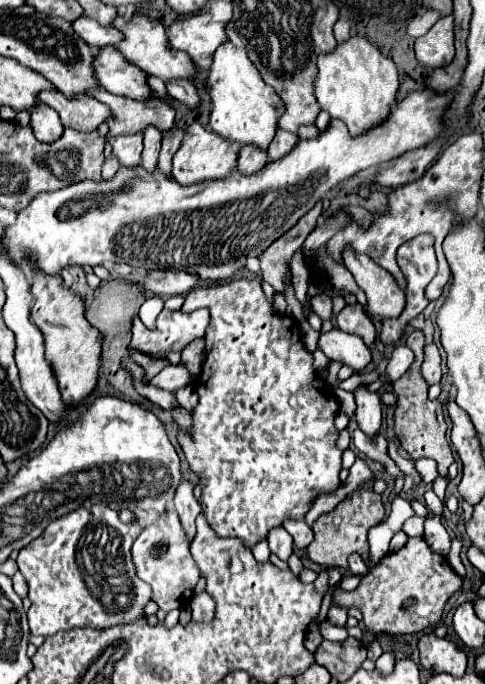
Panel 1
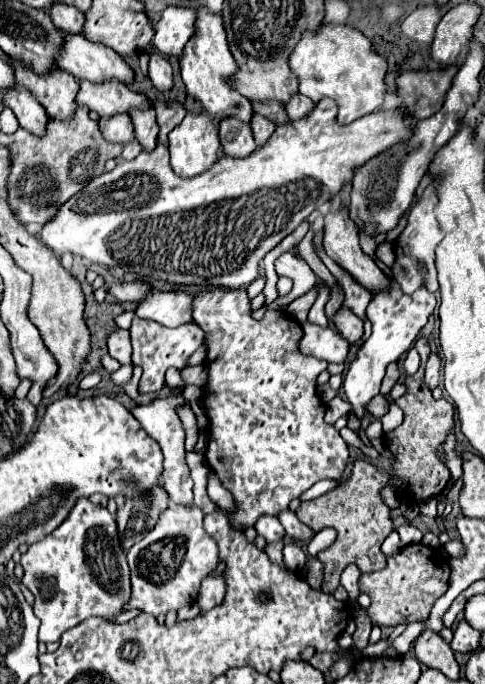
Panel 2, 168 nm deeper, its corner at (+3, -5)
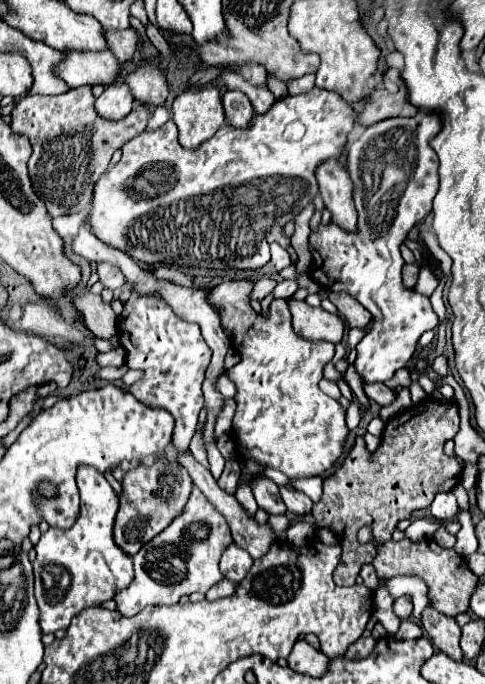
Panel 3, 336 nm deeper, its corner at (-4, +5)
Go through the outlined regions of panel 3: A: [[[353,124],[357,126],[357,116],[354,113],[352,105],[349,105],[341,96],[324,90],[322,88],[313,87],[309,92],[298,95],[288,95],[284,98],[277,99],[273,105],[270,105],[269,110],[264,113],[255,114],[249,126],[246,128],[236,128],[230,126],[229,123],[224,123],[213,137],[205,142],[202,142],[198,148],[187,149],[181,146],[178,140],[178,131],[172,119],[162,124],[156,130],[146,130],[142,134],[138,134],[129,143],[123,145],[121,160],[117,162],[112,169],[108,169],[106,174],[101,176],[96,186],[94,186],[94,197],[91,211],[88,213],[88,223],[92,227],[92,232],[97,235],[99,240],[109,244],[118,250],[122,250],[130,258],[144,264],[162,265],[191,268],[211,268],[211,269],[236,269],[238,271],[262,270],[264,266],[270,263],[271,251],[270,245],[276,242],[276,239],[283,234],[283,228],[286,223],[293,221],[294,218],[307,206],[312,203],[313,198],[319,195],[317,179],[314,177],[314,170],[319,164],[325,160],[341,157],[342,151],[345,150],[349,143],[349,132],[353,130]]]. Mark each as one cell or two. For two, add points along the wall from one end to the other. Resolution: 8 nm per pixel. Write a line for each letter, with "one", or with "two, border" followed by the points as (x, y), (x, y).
A: one

